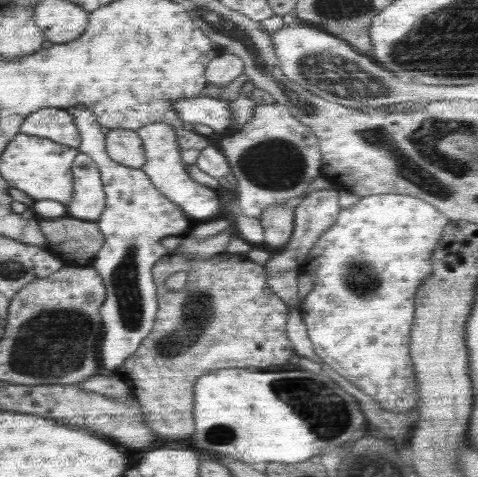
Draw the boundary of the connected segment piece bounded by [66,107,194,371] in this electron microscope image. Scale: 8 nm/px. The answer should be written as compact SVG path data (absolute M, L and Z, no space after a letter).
M68 107L66 110L74 118L82 138L77 149L90 156L98 166L106 194L104 211L95 221L104 240L91 266L102 277L106 291L106 300L99 314L104 330L99 348L100 363L106 370L114 371L128 356L132 356L154 326L159 304L151 269L159 259L169 254L160 240L168 236L186 235L194 221L184 215L179 206L173 204L164 193L158 191L141 168L122 166L108 156L105 134L91 110L80 107Z

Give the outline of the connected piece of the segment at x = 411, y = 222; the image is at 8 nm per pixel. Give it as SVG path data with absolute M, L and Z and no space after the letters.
M365 196L351 208L341 208L336 221L299 261L301 272L316 274L314 287L298 306L314 354L338 376L376 400L380 408L396 415L419 406L418 381L410 356L415 294L422 280L430 274L430 257L448 221L434 205L414 196Z

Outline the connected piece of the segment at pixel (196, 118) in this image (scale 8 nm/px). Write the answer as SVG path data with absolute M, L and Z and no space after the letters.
M200 94L194 98L176 99L172 108L182 122L205 124L214 130L214 134L227 134L232 127L232 112L228 105L230 103L224 100Z

